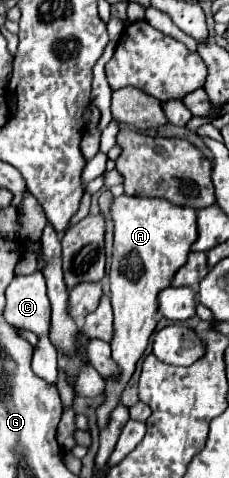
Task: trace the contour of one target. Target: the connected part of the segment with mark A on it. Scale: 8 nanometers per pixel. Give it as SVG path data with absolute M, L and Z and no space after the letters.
M122 194L112 200L110 216L114 222L114 258L116 258L116 262L112 258L112 266L110 266L110 298L112 298L112 308L114 308L114 336L110 340L110 346L112 346L112 358L114 358L116 366L120 368L120 372L118 372L118 376L110 376L104 380L104 384L106 384L104 402L96 410L98 430L104 430L108 426L110 414L120 404L120 396L136 370L136 362L142 358L142 354L148 346L150 334L156 328L154 314L158 308L158 304L156 304L158 290L164 290L170 284L172 274L176 274L176 270L186 264L190 246L196 240L196 210L190 210L188 206L186 208L170 206L164 198L140 198L140 196Z

